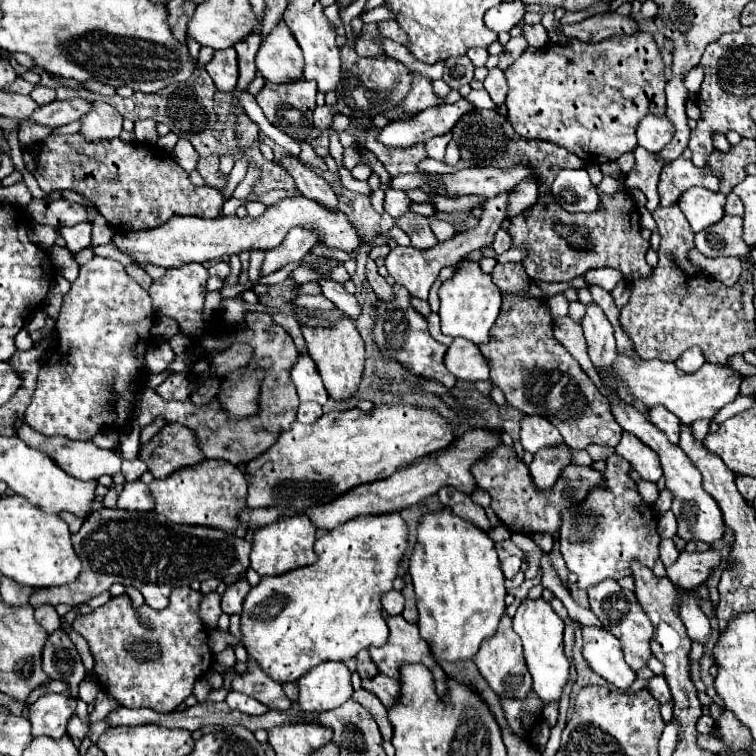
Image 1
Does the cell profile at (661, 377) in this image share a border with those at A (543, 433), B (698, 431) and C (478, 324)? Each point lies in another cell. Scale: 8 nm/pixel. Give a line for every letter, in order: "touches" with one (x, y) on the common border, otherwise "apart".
A: apart
B: touches (701, 418)
C: apart

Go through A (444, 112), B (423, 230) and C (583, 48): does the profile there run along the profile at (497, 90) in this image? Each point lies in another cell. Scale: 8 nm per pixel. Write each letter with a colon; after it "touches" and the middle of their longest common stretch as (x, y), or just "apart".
A: apart
B: apart
C: touches (507, 86)

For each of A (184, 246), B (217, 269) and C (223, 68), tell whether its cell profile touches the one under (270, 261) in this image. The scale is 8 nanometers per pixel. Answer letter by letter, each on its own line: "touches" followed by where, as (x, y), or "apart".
A: touches (294, 228)
B: apart
C: apart

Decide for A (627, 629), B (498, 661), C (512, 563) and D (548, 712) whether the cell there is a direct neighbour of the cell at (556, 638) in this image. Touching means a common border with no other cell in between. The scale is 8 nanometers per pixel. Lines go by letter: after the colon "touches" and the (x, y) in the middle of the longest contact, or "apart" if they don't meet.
A: apart
B: touches (523, 653)
C: apart
D: touches (551, 701)

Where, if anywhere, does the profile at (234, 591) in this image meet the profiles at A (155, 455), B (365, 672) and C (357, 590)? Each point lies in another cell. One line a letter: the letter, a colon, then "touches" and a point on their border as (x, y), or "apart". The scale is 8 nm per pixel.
A: apart
B: apart
C: touches (244, 600)

